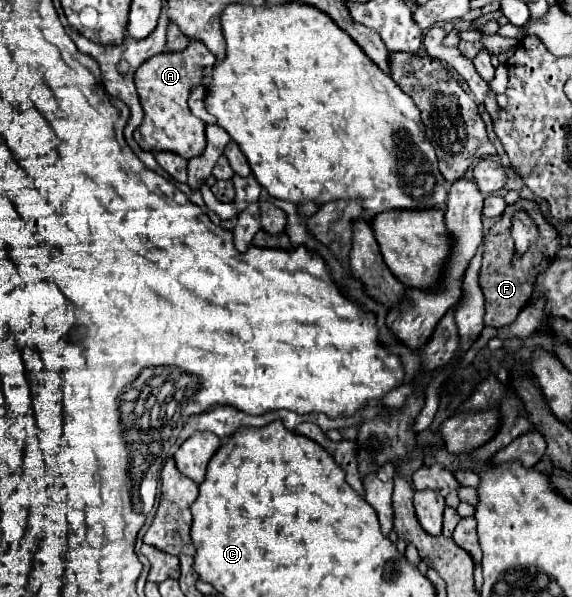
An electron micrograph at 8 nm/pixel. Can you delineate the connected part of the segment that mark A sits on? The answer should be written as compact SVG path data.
M191 40L187 50L183 52L165 52L159 58L147 60L135 72L135 86L141 98L141 106L145 110L145 120L135 130L137 144L147 152L173 152L181 158L189 160L201 156L205 150L205 122L195 118L189 110L189 94L195 86L203 82L203 70L207 66L215 66L217 58L203 46L199 40Z

